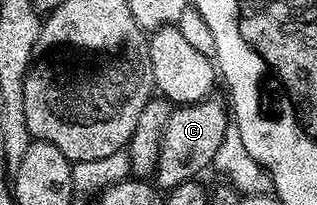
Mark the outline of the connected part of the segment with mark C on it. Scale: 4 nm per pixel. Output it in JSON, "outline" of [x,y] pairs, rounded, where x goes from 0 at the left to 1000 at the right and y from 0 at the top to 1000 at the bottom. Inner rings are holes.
{"outline":[[[656,478],[631,488],[621,507],[543,522],[483,844],[486,893],[505,922],[571,907],[571,888],[618,873],[631,854],[625,839],[662,824],[675,805],[685,712],[697,712],[697,673],[710,673],[710,634],[722,600],[719,512],[703,512],[678,483]]]}

